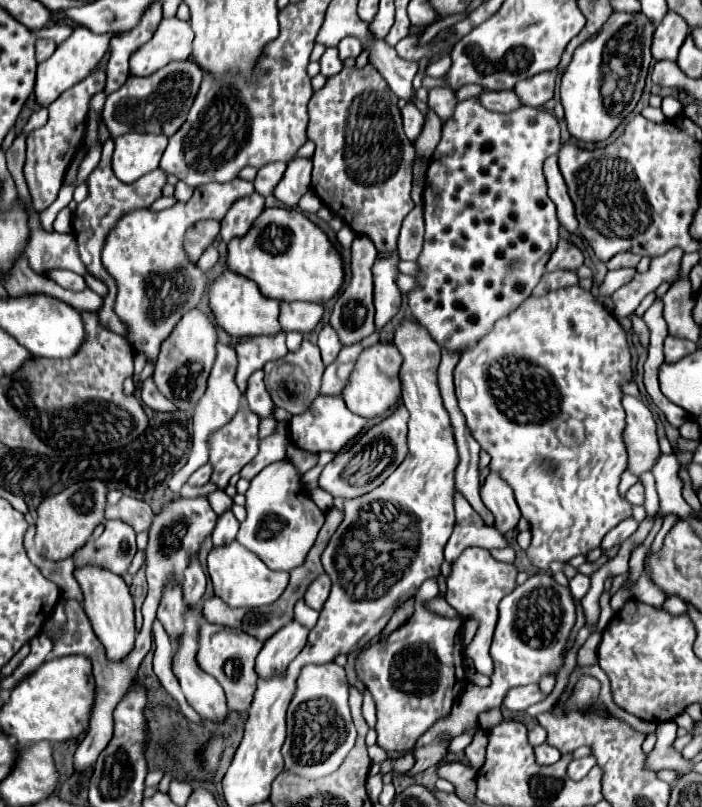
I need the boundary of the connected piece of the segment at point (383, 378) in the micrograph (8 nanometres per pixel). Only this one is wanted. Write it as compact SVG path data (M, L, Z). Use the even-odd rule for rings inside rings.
M375 344L375 346L365 348L357 358L355 368L353 368L345 388L341 390L341 396L343 396L343 402L347 404L347 408L363 418L389 414L395 408L397 400L401 398L399 368L401 368L401 354L397 352L397 348L393 348L393 344Z

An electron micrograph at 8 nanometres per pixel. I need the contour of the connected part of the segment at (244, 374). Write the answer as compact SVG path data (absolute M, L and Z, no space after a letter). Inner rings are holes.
M277 332L275 336L253 336L243 338L237 346L237 374L235 382L241 392L245 392L245 378L249 378L255 370L263 368L265 362L277 360L287 354L285 332Z

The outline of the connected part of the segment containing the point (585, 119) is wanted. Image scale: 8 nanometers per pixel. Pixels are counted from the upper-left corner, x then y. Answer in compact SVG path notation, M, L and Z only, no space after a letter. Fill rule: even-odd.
M615 12L605 22L605 28L601 28L601 32L597 32L597 36L591 36L589 40L585 40L585 44L581 44L581 48L577 48L569 68L565 70L565 74L561 78L561 86L559 86L567 130L577 142L607 140L615 132L615 128L623 122L623 118L627 118L633 112L635 104L641 98L645 78L647 78L649 66L653 60L651 52L649 52L651 38L653 38L653 24L649 24L647 16Z

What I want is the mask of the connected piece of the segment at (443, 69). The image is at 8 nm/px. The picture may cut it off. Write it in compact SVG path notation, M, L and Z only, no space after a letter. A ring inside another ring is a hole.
M445 54L439 62L435 62L435 64L429 64L427 66L427 76L433 76L433 78L441 78L441 76L445 76L447 74L447 70L451 68L451 56L449 54Z

